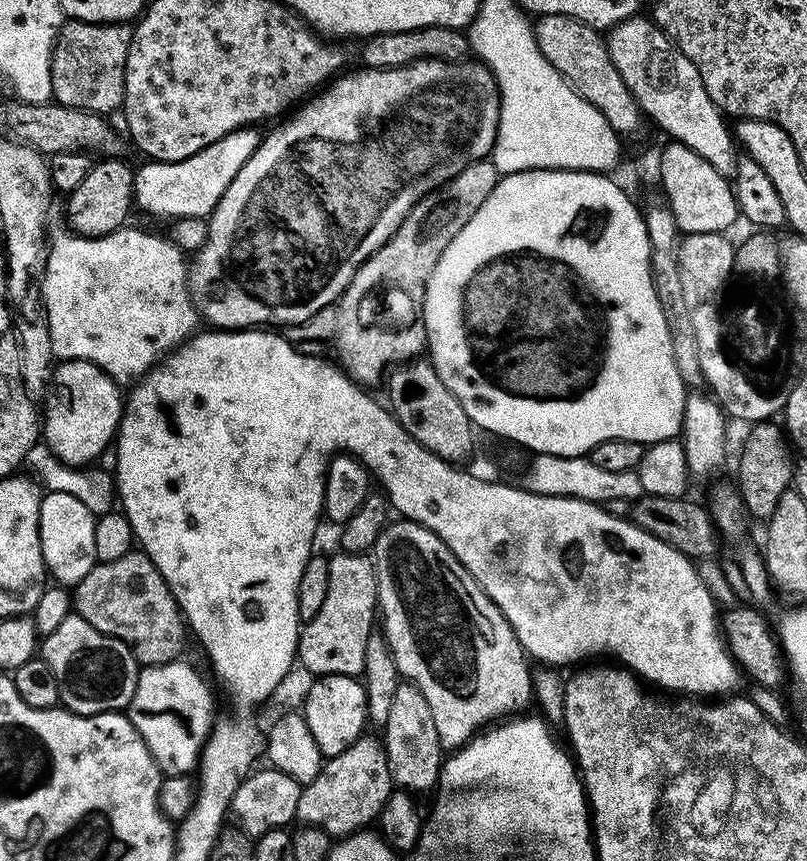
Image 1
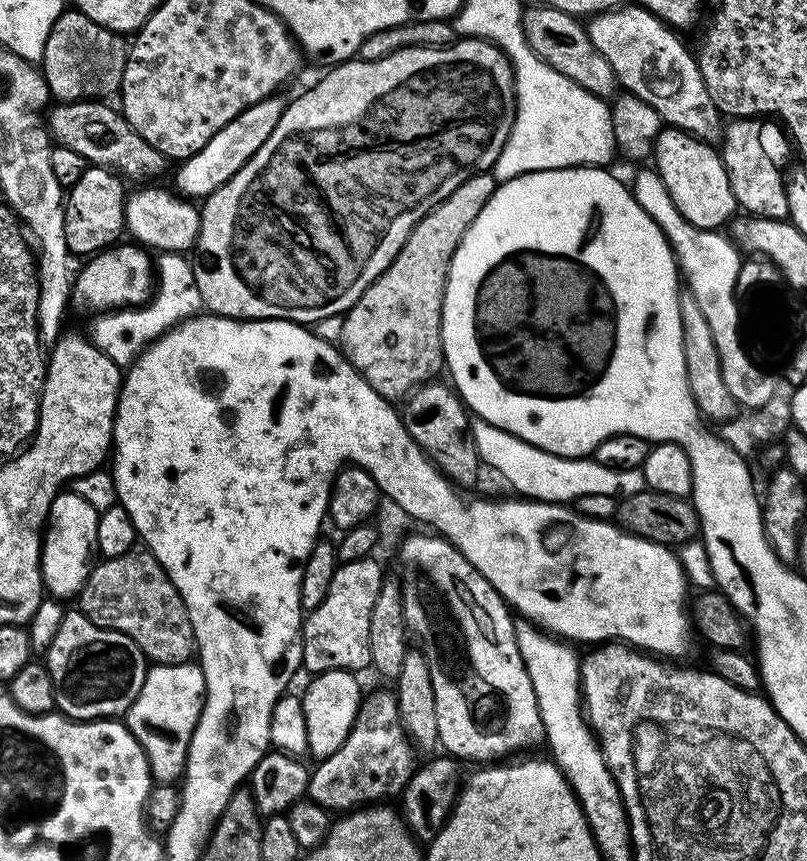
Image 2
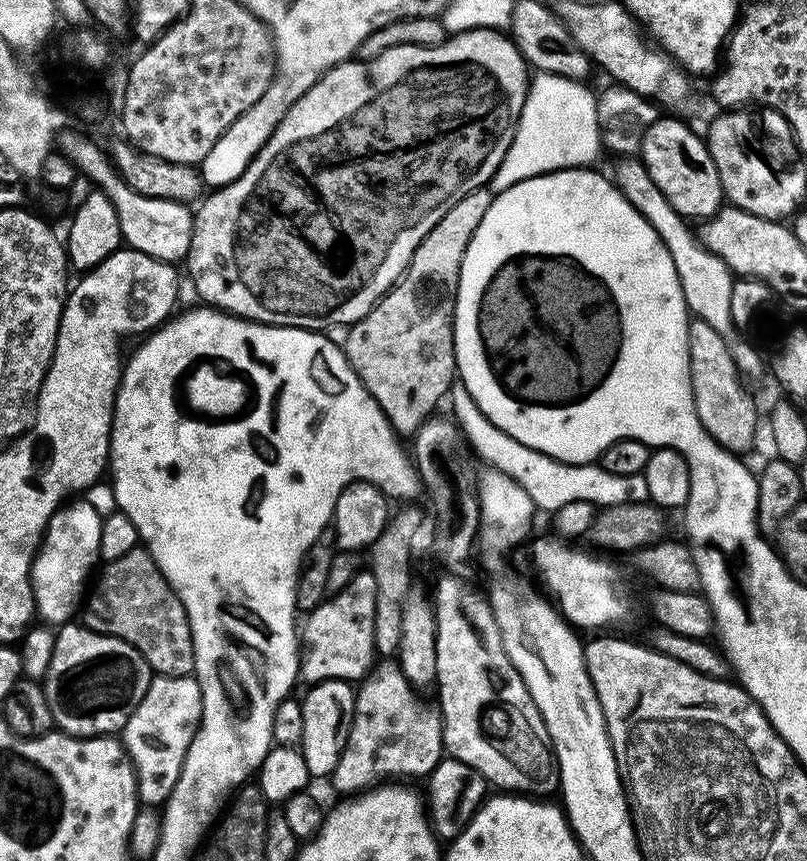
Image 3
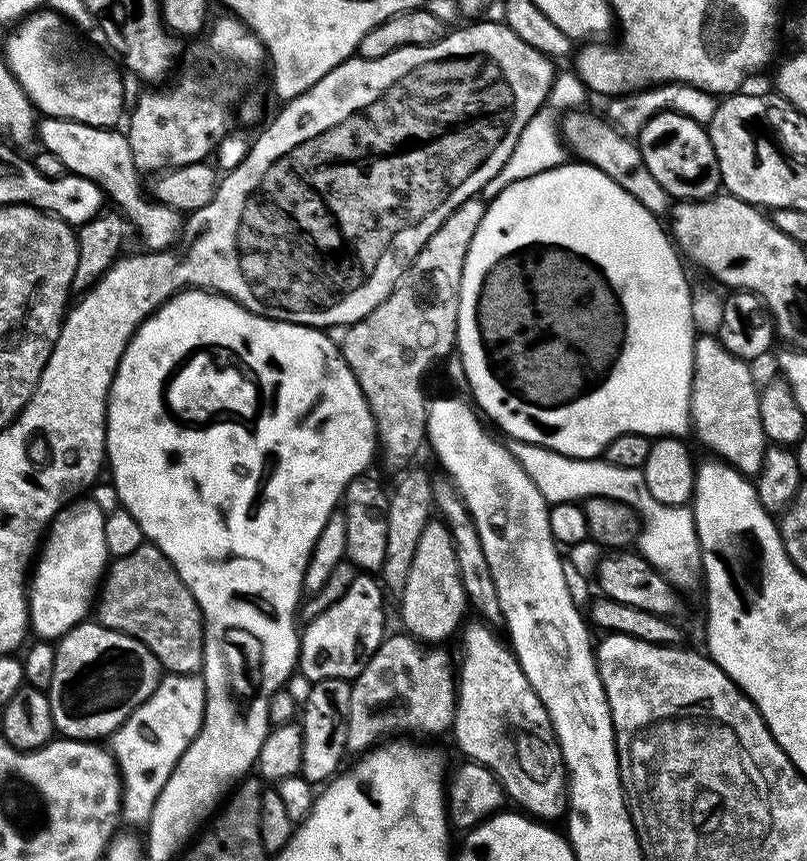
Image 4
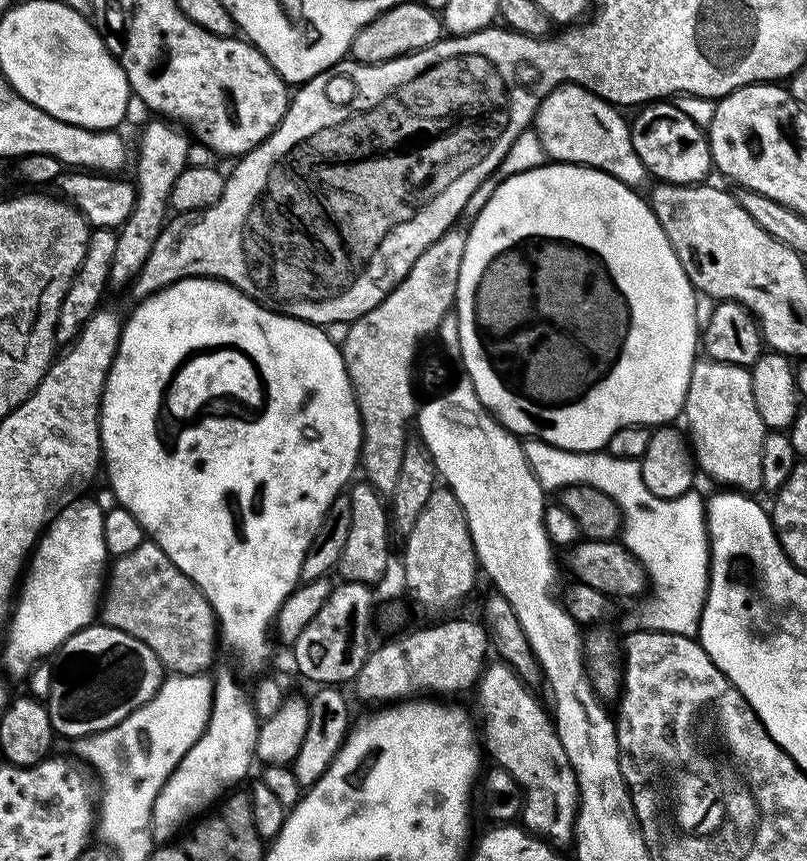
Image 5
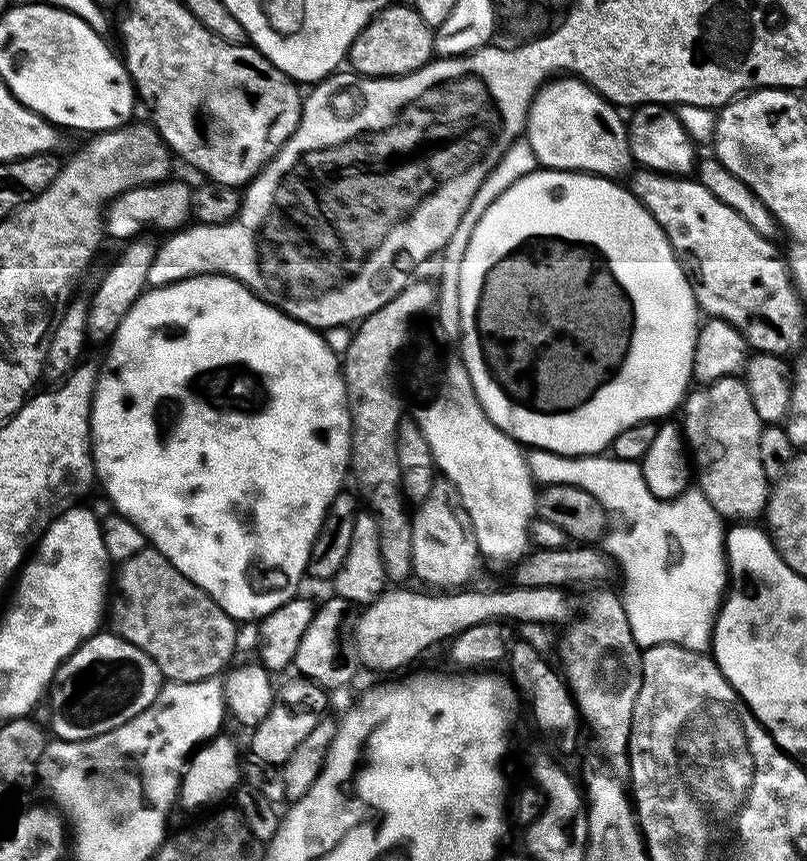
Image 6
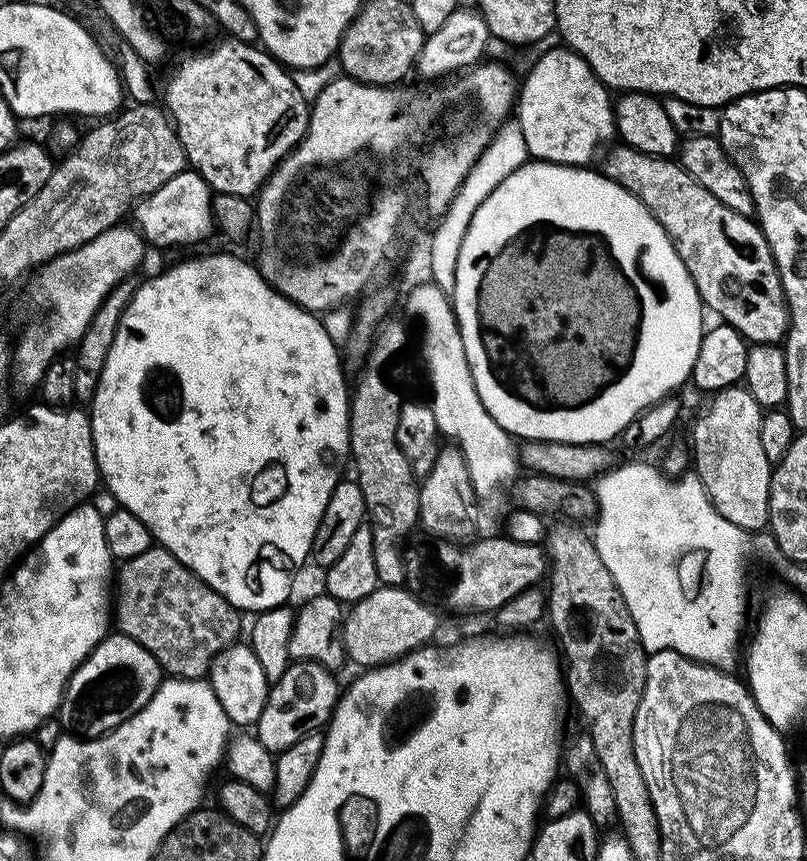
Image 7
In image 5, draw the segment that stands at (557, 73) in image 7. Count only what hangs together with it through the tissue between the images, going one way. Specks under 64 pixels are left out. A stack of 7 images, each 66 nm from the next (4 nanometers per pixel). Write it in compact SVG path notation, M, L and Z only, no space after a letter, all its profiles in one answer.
M566 83L549 92L541 102L534 121L534 136L553 161L595 168L636 190L644 179L649 179L650 173L634 150L629 121L624 121L620 115L621 109L608 104L601 96Z

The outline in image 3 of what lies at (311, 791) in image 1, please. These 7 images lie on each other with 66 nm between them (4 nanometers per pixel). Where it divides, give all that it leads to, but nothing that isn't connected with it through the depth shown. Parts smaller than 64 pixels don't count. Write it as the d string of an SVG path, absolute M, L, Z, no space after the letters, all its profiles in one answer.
M392 658L381 659L359 681L348 741L330 777L330 783L344 792L340 794L359 794L389 778L424 778L440 763L445 751L439 707L432 706L424 712L423 706L412 700L412 692L414 686Z

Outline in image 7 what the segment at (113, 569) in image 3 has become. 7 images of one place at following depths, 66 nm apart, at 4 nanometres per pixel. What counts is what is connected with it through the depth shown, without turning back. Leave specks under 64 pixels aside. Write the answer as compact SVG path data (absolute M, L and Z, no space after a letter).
M153 546L146 550L146 554L138 554L138 558L130 558L123 561L119 565L118 571L114 576L114 628L119 635L129 636L134 642L138 642L138 646L142 646L149 652L152 657L159 662L161 669L169 677L178 680L198 680L208 675L208 667L214 662L214 658L224 648L230 647L231 644L237 643L240 632L241 613L230 602L226 602L226 598L222 598L222 594L218 594L210 586L206 586L206 582L198 579L191 570L182 562L178 562L178 558L174 558L174 554L170 554L159 546Z

